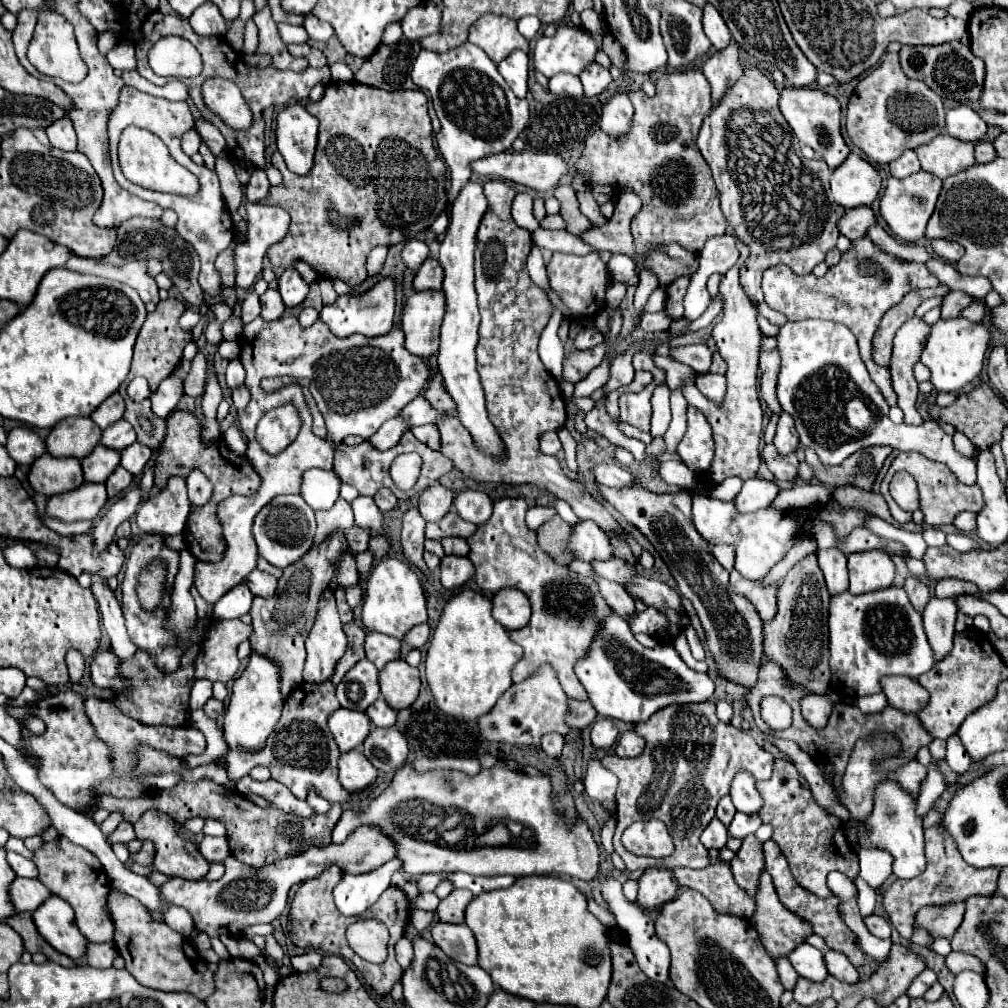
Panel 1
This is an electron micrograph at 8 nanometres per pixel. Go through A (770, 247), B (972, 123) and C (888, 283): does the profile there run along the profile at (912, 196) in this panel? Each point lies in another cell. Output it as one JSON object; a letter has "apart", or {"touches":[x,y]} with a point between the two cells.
{"A":"apart","B":"apart","C":{"touches":[903,240]}}

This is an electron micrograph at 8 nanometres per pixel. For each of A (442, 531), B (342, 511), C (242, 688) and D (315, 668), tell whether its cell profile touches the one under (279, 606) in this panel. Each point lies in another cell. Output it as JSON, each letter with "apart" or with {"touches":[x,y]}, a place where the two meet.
{"A":"apart","B":{"touches":[328,536]},"C":{"touches":[277,666]},"D":{"touches":[308,634]}}

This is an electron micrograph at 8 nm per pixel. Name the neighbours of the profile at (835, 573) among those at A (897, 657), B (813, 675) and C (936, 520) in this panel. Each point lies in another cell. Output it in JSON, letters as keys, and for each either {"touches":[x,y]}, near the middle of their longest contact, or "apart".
{"A":{"touches":[839,593]},"B":{"touches":[822,574]},"C":"apart"}

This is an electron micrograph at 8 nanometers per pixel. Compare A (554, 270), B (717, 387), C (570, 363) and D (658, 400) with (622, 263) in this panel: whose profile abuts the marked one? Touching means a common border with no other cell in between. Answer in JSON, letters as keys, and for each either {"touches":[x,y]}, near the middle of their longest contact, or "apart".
{"A":{"touches":[608,271]},"B":"apart","C":"apart","D":"apart"}

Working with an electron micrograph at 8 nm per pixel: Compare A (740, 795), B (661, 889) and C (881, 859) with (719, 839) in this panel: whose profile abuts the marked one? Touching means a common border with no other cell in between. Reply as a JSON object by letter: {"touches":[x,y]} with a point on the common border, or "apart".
{"A":"apart","B":"apart","C":"apart"}

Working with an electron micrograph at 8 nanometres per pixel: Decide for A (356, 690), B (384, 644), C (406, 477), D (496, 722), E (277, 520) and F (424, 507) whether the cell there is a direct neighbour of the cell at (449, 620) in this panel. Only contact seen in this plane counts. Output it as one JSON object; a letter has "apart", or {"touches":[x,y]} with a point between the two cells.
{"A":"apart","B":"apart","C":"apart","D":{"touches":[495,703]},"E":"apart","F":"apart"}

